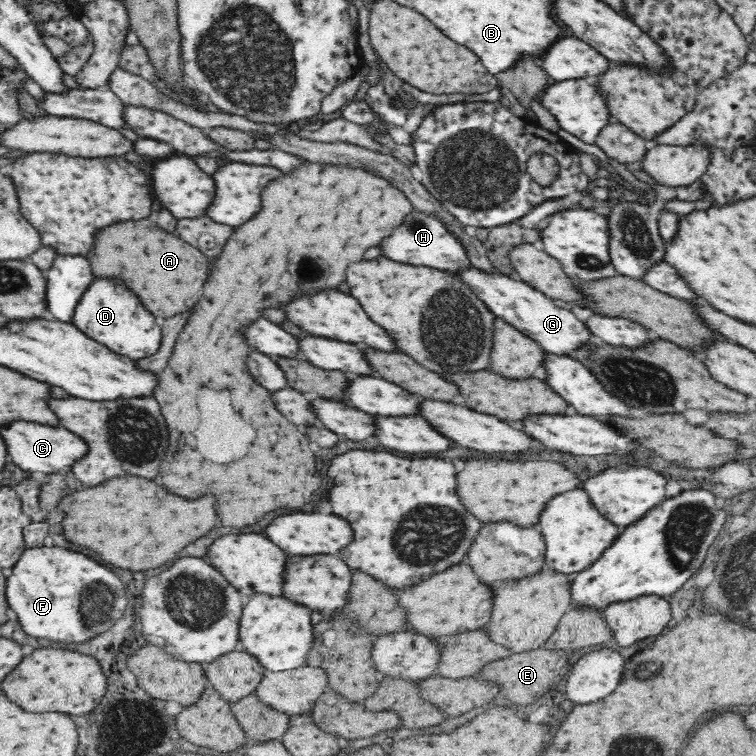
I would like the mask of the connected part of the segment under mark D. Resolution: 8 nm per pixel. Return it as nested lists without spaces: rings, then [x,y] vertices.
[[[94,278],[75,306],[72,322],[80,331],[110,347],[112,351],[138,360],[154,354],[160,346],[162,332],[156,316],[144,308],[136,292],[118,278]]]

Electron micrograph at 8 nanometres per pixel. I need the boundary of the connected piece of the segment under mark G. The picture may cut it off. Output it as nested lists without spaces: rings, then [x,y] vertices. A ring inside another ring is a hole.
[[[466,268],[460,272],[460,275],[471,285],[476,295],[492,309],[492,313],[496,313],[497,317],[504,317],[508,323],[527,333],[538,341],[546,352],[552,355],[570,356],[576,350],[582,350],[590,344],[592,331],[588,325],[578,320],[568,305],[549,297],[531,284],[522,280],[512,280],[500,273],[484,274],[474,268]]]

